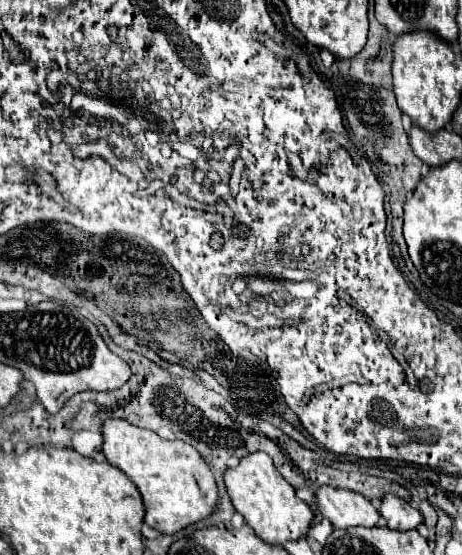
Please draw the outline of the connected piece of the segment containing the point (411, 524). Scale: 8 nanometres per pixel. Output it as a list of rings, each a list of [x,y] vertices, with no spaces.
[[[392,493],[382,497],[380,515],[386,519],[386,525],[396,531],[416,529],[424,521],[424,517],[418,509],[414,509],[408,501],[404,501],[402,497],[392,495]]]

